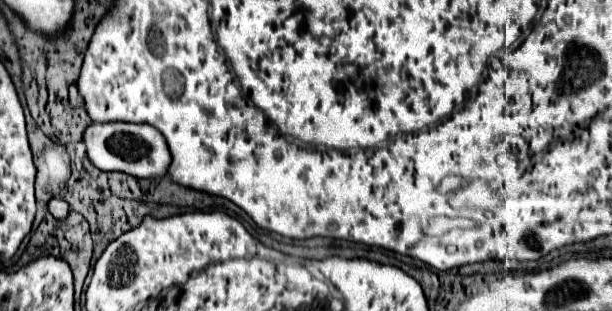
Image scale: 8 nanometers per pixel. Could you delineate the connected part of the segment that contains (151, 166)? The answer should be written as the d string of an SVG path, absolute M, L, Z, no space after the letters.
M91 123L83 131L83 143L89 161L101 171L121 171L133 177L165 177L167 165L171 163L163 135L145 123Z

